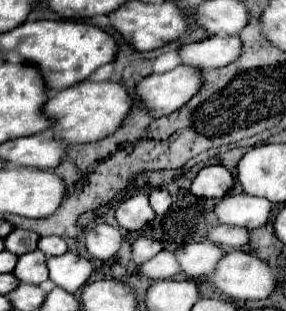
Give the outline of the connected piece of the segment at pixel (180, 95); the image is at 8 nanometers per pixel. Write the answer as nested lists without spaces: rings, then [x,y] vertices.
[[[180,64],[164,74],[150,74],[138,86],[136,92],[144,100],[154,118],[168,116],[186,104],[204,84],[202,74],[194,66]]]

